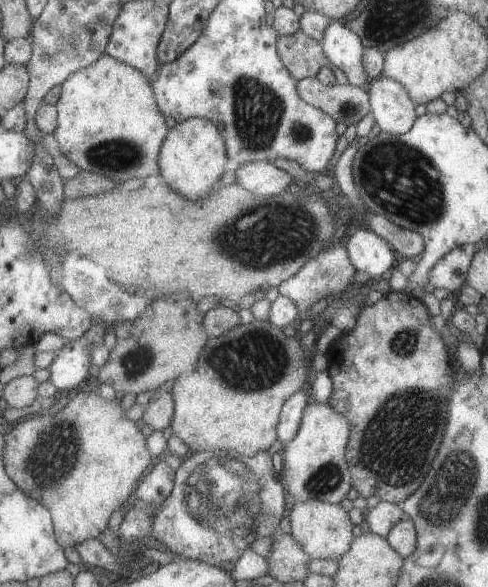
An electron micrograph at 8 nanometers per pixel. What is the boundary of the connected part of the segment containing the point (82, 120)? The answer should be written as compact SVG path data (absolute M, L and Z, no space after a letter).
M103 53L93 64L72 72L61 82L60 95L57 102L54 104L56 108L56 127L53 132L54 139L58 144L58 148L61 153L64 154L75 166L79 169L101 176L106 176L111 180L114 180L117 184L125 182L130 178L145 179L148 176L158 175L158 162L157 157L163 144L165 135L168 128L165 126L164 116L159 112L156 105L154 94L151 86L146 81L144 74L141 74L137 69L125 64L124 62L116 61L112 56L107 53Z

